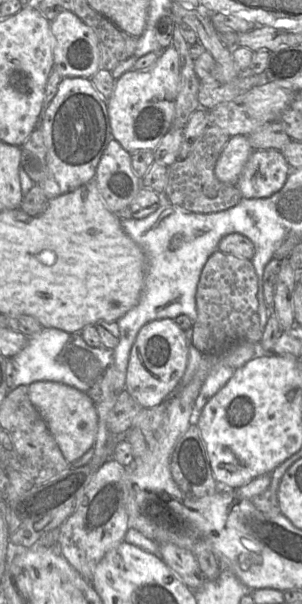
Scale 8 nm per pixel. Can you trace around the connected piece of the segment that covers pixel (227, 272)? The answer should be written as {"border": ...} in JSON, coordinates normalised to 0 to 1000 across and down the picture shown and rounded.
{"border":[[[709,417],[679,435],[649,482],[652,528],[636,570],[675,588],[725,588],[772,570],[858,570],[871,546],[854,522],[854,459],[834,434],[772,421]]]}

